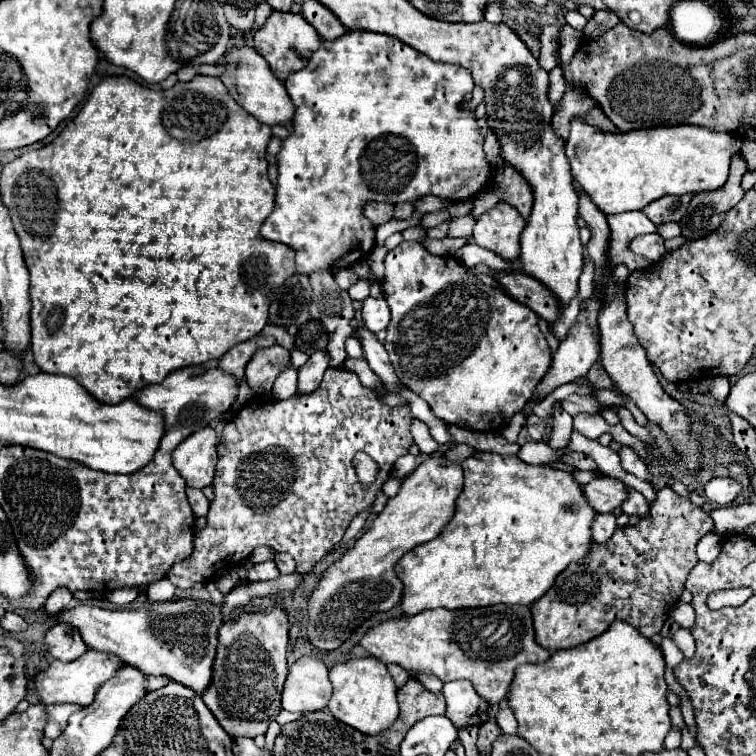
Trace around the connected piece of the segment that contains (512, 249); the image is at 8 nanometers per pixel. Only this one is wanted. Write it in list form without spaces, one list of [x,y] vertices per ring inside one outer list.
[[[498,203],[496,207],[492,207],[490,211],[480,215],[480,219],[474,225],[472,241],[476,245],[500,255],[504,261],[516,261],[520,255],[520,233],[524,231],[524,225],[526,225],[526,221],[520,217],[520,213],[516,213],[516,209],[512,209],[512,205]]]

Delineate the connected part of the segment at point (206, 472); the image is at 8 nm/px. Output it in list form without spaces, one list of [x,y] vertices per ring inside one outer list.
[[[202,427],[186,437],[172,453],[176,471],[184,477],[188,487],[204,489],[212,483],[216,473],[216,433],[212,427]]]

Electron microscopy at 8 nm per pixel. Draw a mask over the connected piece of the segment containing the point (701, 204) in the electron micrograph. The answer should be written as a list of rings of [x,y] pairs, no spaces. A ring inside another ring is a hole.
[[[736,157],[736,161],[732,161],[728,185],[724,185],[720,193],[700,193],[692,197],[688,205],[688,213],[684,213],[684,217],[678,221],[682,229],[680,235],[686,237],[688,241],[694,241],[716,231],[724,215],[744,197],[740,179],[746,171],[748,169],[744,157]]]

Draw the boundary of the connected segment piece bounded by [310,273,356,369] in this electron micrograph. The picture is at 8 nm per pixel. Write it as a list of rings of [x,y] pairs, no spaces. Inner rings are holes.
[[[312,273],[310,285],[312,285],[310,315],[324,323],[328,331],[326,351],[330,355],[330,367],[338,369],[346,359],[344,341],[352,335],[350,321],[354,319],[356,309],[348,291],[338,287],[332,273]]]

